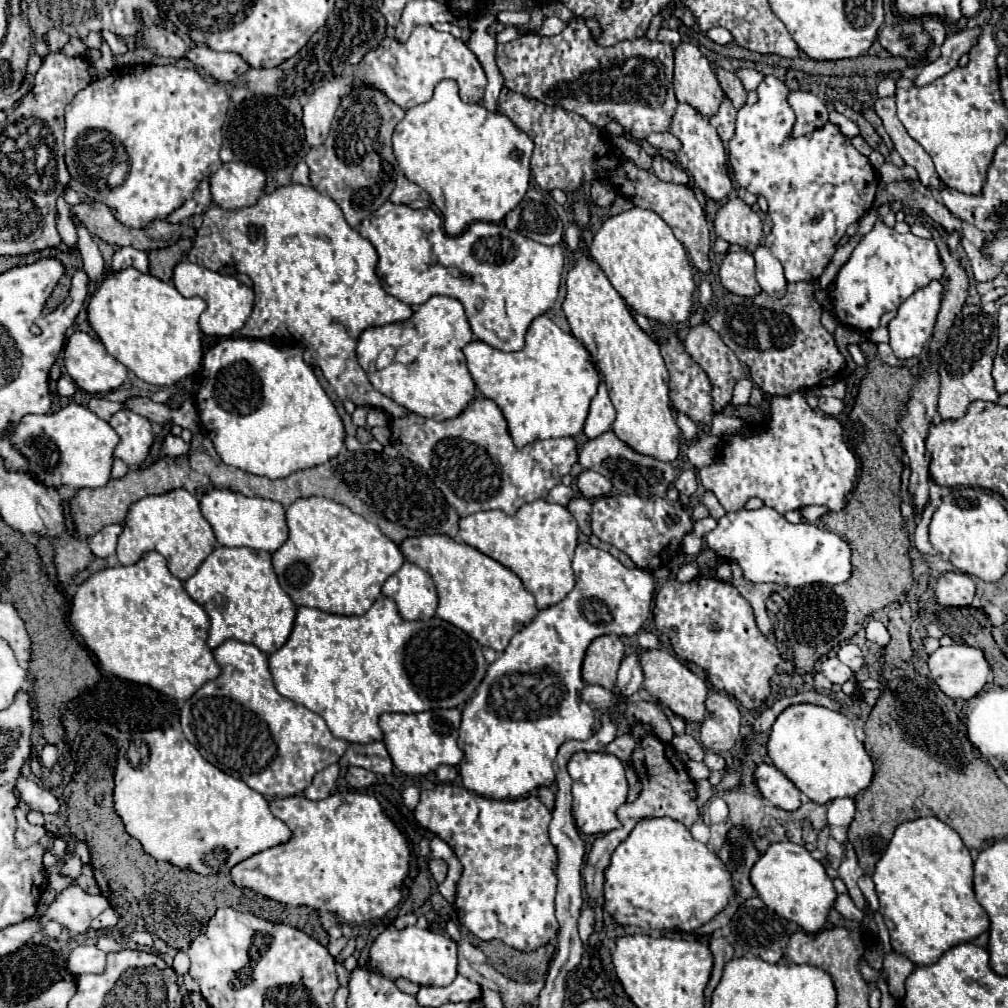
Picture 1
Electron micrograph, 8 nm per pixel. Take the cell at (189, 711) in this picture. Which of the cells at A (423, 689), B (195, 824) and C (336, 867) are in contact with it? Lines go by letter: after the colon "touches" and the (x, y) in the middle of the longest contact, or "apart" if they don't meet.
A: touches (302, 704)
B: touches (218, 767)
C: touches (285, 797)

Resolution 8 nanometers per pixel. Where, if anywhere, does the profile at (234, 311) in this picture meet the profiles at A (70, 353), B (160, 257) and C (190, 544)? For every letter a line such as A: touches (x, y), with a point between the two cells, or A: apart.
A: apart
B: touches (173, 269)
C: apart

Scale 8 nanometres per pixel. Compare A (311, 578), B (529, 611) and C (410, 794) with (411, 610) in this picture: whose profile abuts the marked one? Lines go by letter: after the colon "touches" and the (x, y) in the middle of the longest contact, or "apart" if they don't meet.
A: touches (391, 575)
B: touches (431, 579)
C: apart

